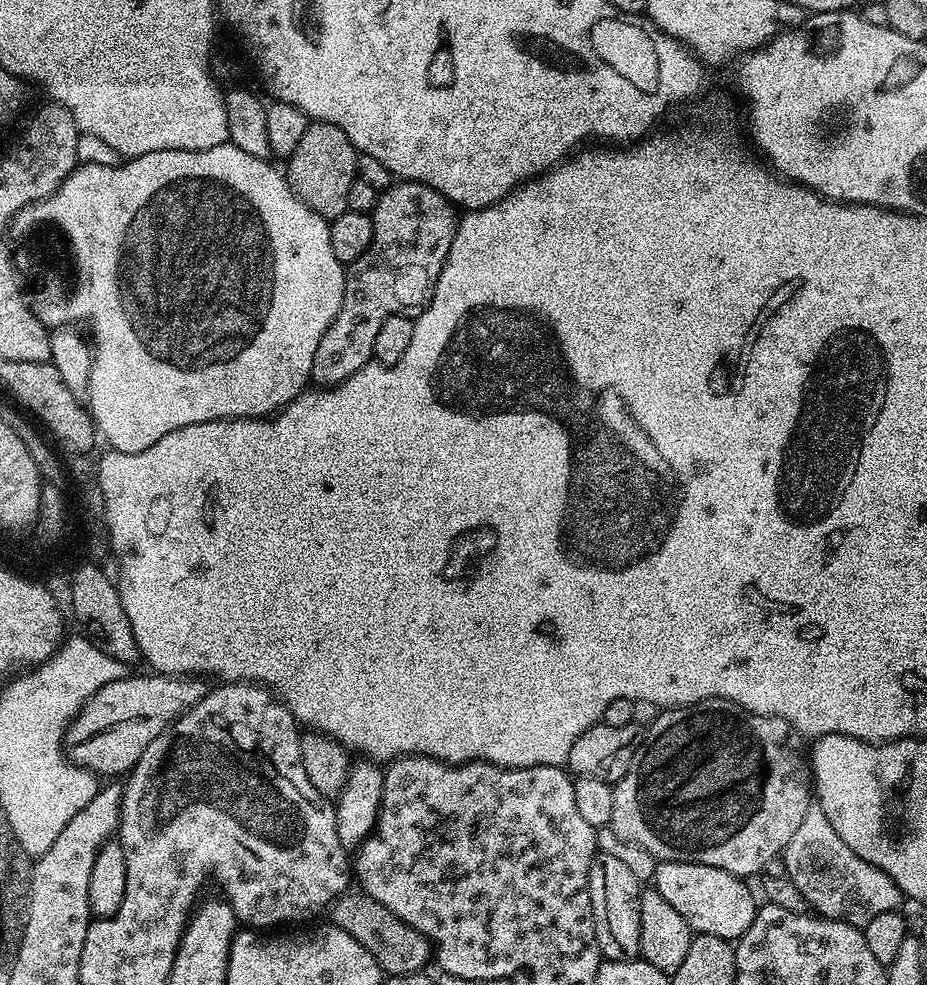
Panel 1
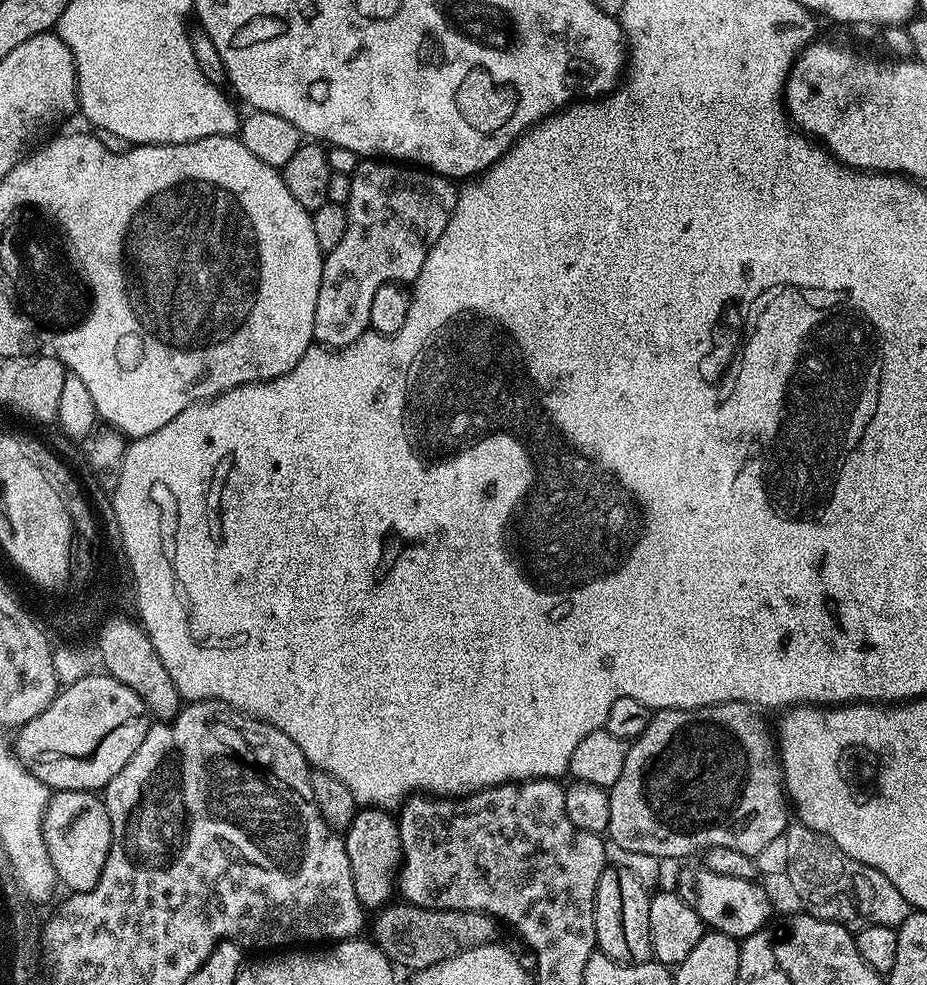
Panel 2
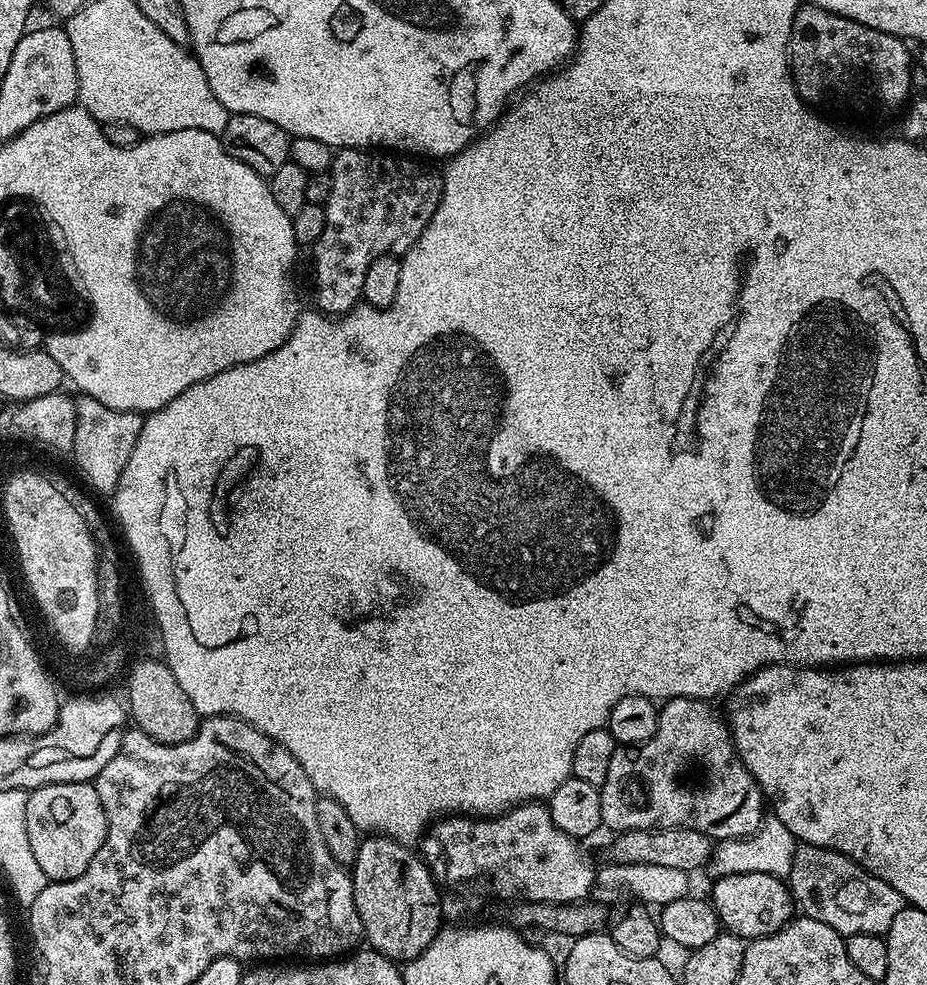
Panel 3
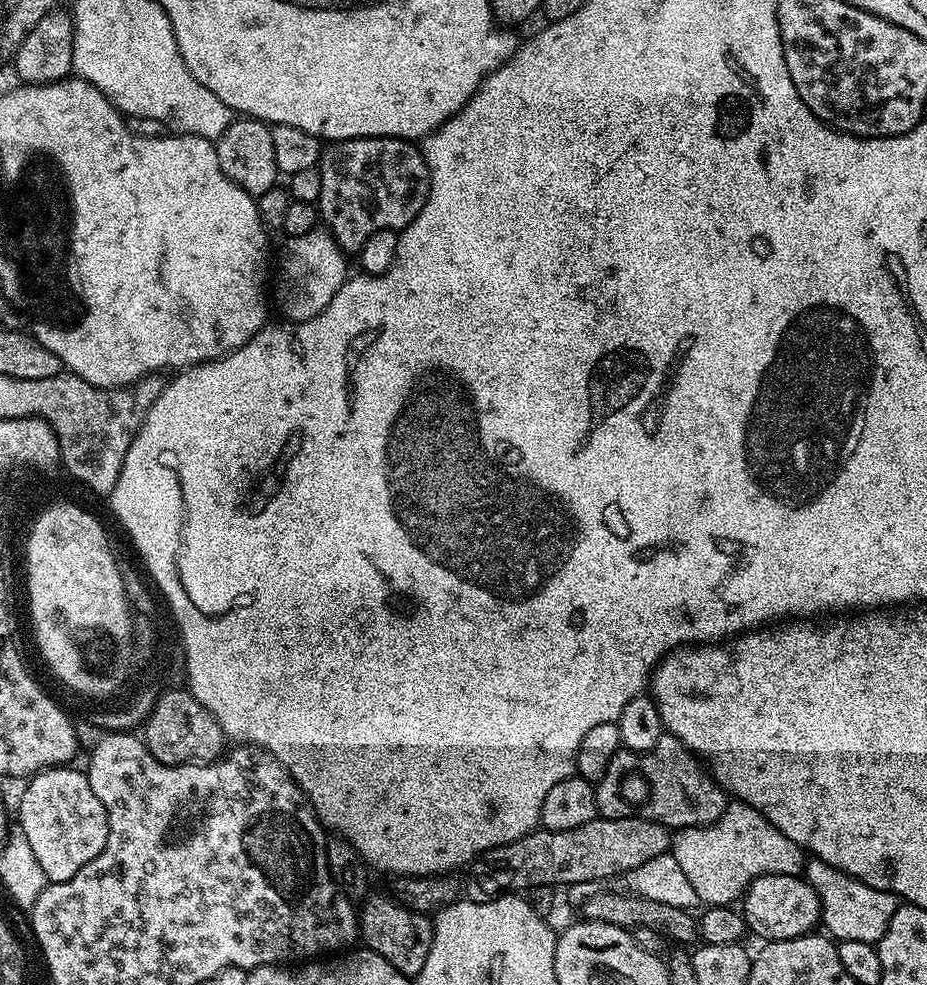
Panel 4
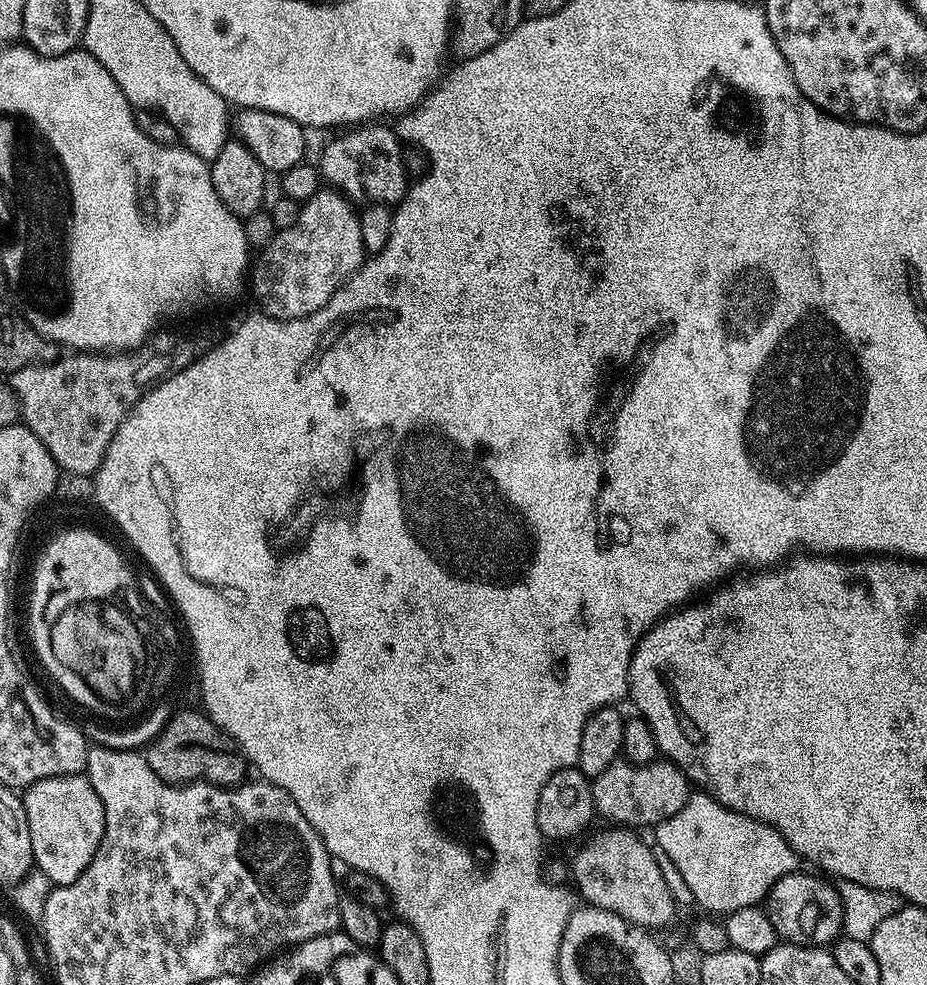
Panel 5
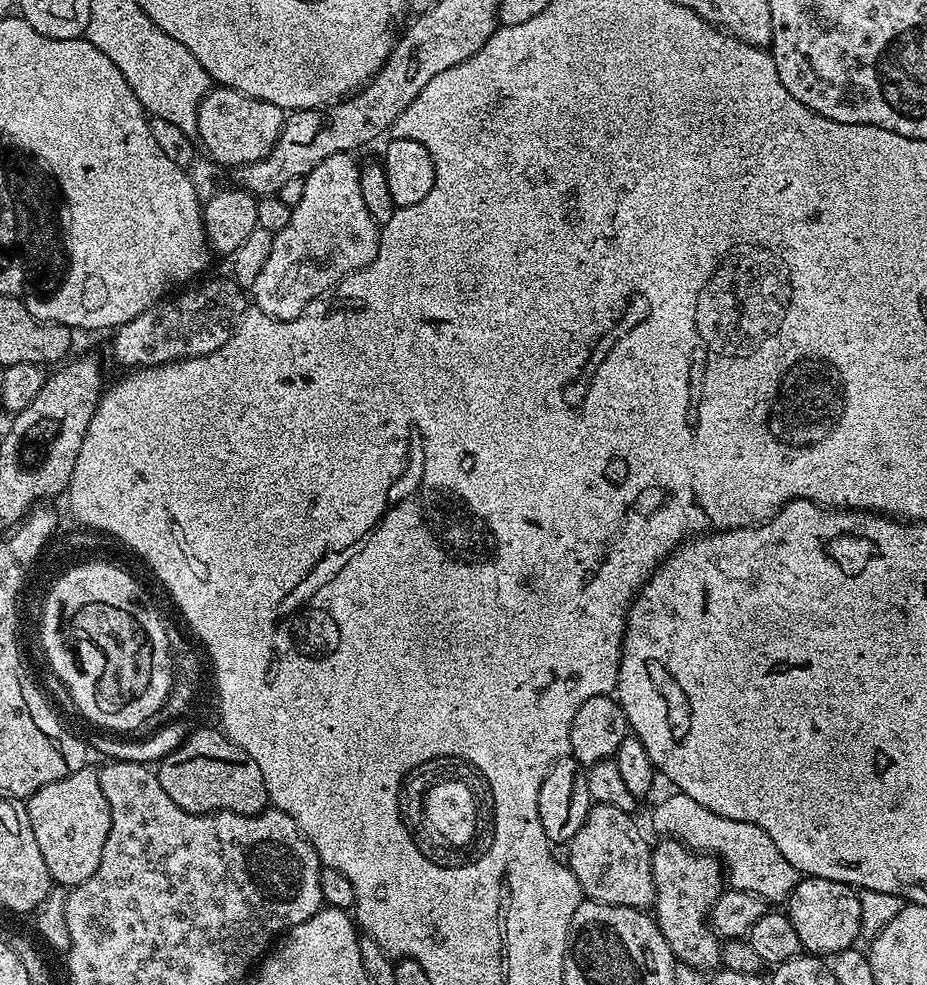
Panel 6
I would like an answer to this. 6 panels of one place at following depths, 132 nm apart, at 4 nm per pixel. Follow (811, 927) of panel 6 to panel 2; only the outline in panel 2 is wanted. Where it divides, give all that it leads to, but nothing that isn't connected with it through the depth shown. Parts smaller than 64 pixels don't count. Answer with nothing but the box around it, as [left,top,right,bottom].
[674,866,772,941]

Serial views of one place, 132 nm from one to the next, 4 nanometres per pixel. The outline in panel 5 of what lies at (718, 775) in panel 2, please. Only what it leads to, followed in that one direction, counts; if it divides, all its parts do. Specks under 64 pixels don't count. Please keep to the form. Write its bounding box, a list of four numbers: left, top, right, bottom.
[592,758,690,830]

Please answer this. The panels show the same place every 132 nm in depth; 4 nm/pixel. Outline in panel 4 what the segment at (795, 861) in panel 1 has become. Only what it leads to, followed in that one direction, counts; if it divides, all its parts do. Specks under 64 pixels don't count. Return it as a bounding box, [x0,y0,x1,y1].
[806,858,898,944]

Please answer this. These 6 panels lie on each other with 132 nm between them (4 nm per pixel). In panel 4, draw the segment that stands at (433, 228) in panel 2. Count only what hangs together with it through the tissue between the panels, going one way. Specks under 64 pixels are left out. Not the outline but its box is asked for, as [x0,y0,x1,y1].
[318,136,430,254]

